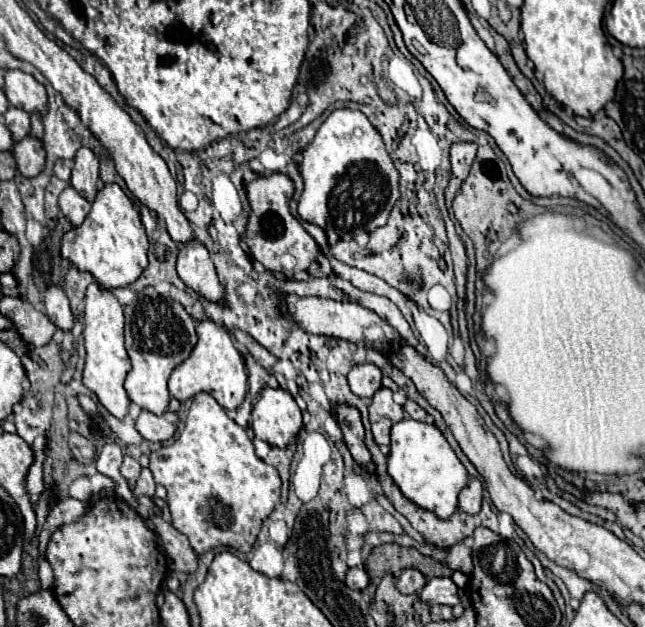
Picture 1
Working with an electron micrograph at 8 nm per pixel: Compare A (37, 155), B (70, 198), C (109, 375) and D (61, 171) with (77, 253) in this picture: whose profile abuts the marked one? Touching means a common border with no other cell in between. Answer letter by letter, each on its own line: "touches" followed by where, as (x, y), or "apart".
A: apart
B: touches (85, 217)
C: touches (101, 288)
D: apart

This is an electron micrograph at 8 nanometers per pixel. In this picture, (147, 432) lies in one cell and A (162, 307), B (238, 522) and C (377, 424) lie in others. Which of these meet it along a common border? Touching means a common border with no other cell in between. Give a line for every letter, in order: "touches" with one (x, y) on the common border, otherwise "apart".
A: touches (153, 412)
B: touches (167, 441)
C: apart

